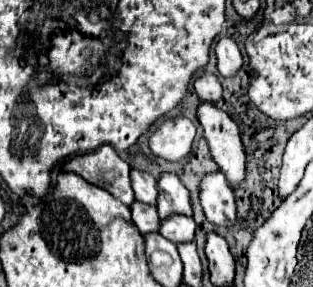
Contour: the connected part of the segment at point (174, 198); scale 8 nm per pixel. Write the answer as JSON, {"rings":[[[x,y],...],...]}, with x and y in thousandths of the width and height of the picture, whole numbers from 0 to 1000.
{"rings":[[[518,599],[505,620],[505,704],[498,704],[511,760],[543,753],[550,739],[588,739],[594,753],[613,753],[607,718],[607,676],[588,655],[588,641],[569,627],[550,599]]]}

